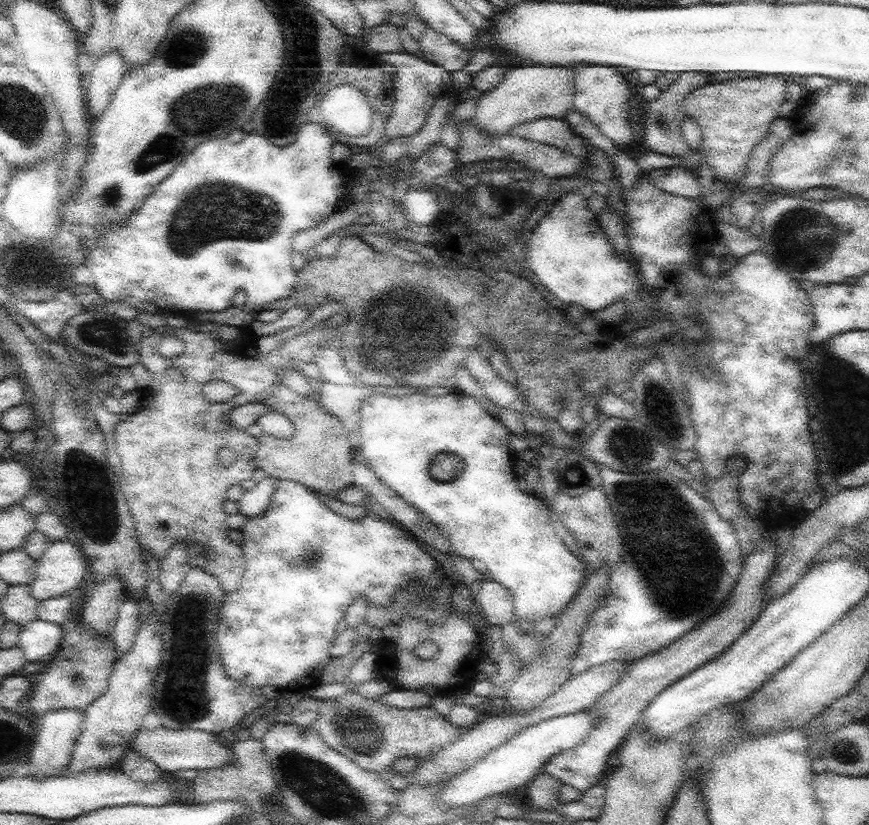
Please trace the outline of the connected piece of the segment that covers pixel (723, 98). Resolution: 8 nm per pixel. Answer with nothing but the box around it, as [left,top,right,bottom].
[683,76,787,182]

